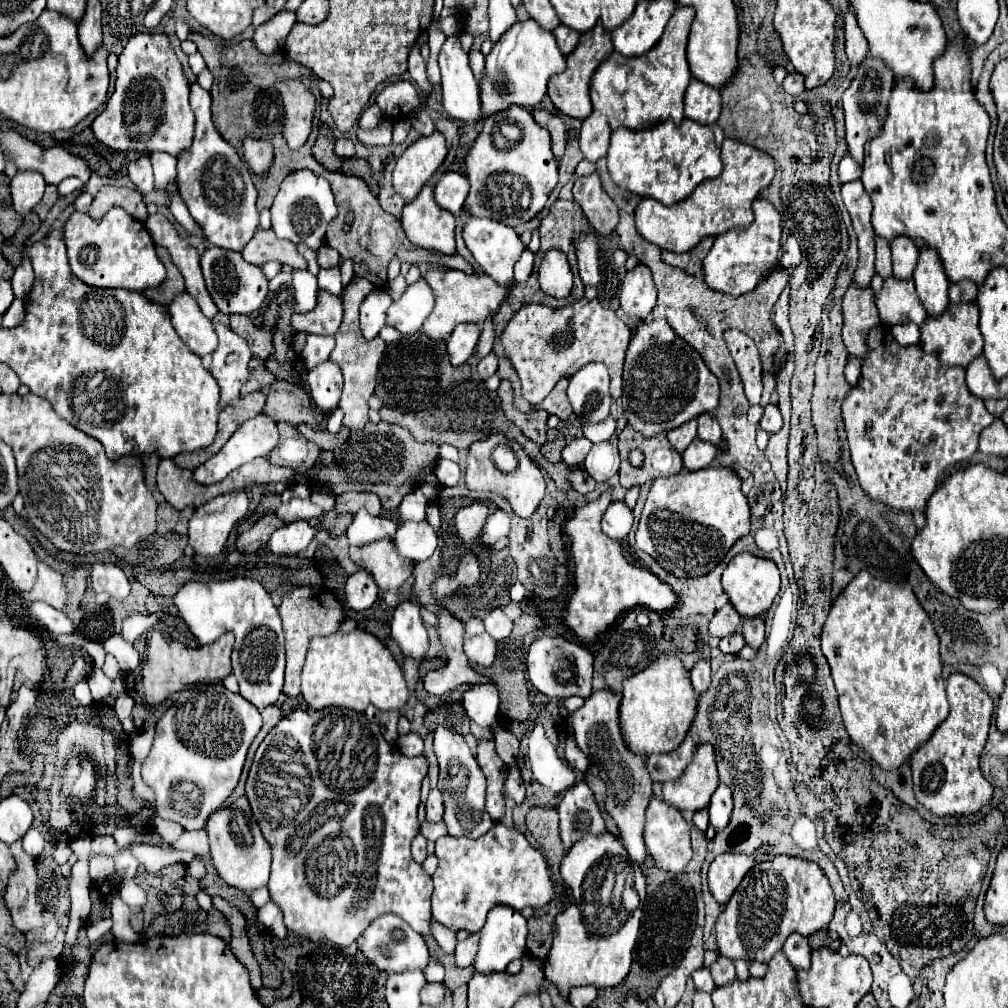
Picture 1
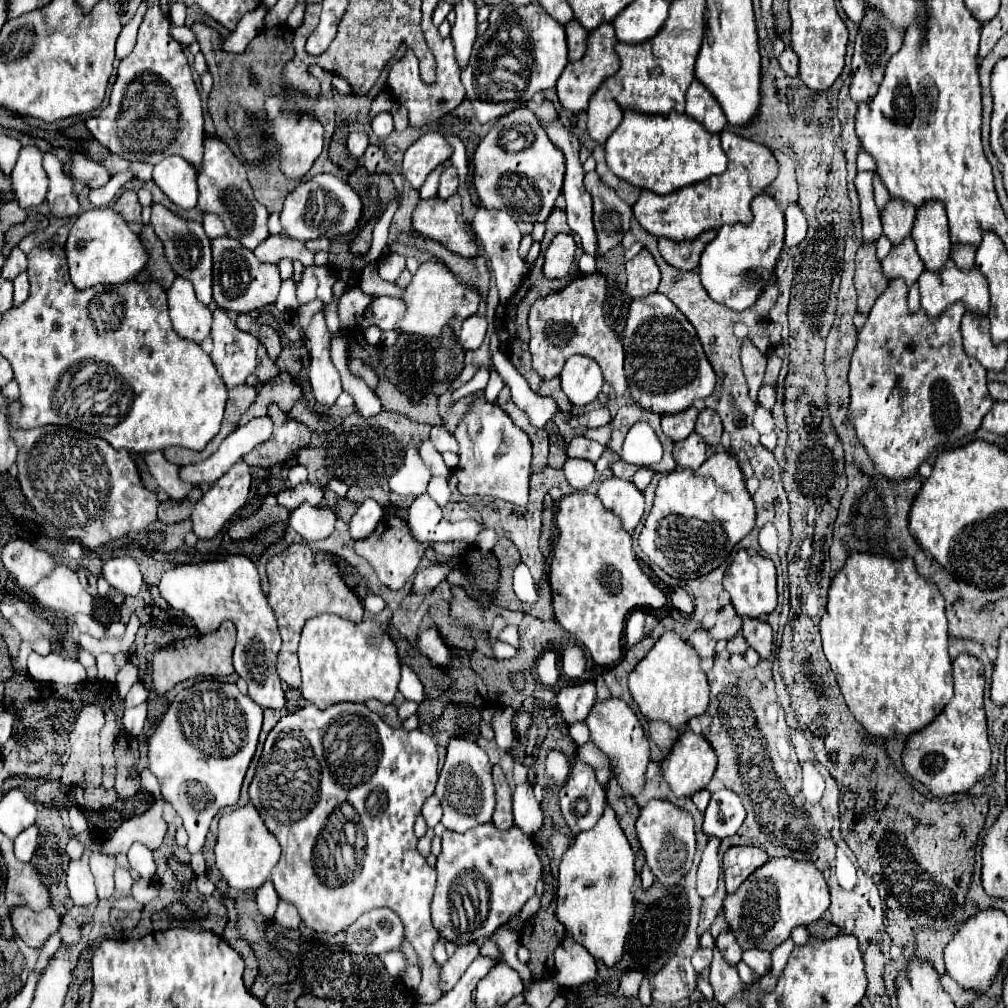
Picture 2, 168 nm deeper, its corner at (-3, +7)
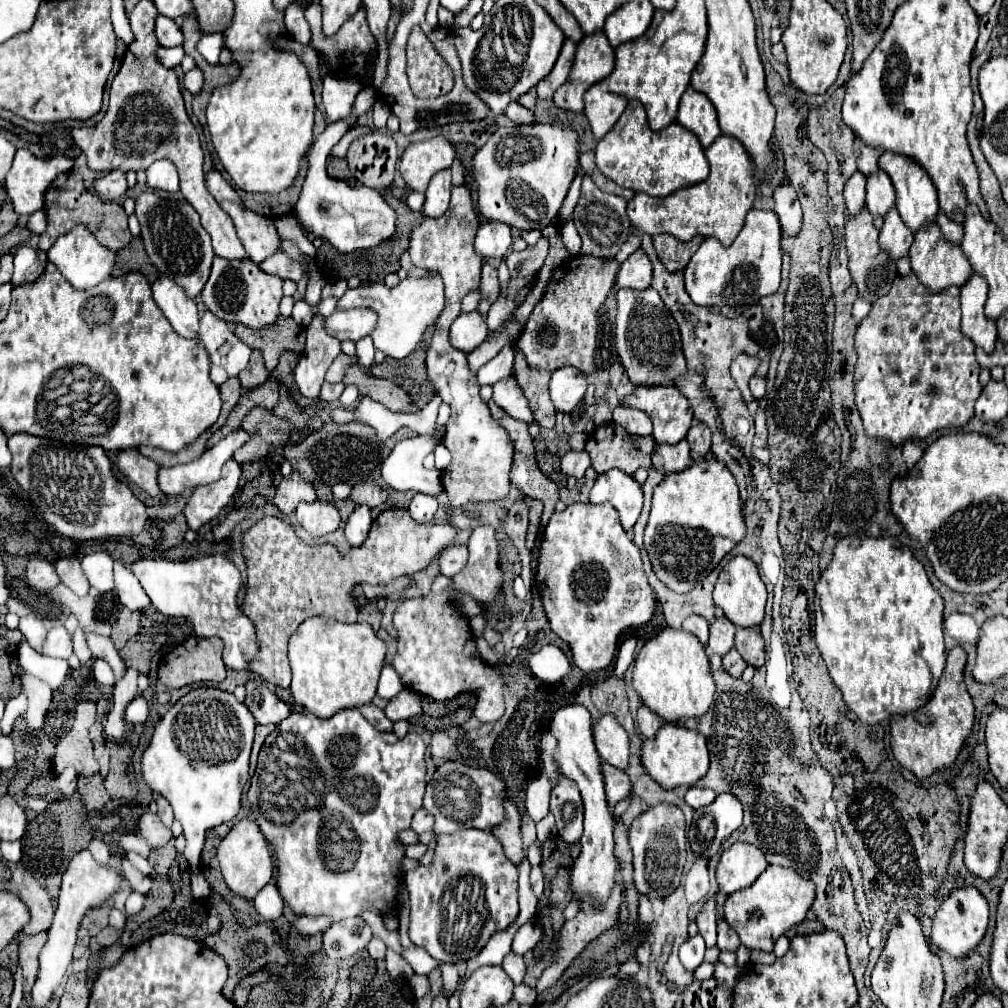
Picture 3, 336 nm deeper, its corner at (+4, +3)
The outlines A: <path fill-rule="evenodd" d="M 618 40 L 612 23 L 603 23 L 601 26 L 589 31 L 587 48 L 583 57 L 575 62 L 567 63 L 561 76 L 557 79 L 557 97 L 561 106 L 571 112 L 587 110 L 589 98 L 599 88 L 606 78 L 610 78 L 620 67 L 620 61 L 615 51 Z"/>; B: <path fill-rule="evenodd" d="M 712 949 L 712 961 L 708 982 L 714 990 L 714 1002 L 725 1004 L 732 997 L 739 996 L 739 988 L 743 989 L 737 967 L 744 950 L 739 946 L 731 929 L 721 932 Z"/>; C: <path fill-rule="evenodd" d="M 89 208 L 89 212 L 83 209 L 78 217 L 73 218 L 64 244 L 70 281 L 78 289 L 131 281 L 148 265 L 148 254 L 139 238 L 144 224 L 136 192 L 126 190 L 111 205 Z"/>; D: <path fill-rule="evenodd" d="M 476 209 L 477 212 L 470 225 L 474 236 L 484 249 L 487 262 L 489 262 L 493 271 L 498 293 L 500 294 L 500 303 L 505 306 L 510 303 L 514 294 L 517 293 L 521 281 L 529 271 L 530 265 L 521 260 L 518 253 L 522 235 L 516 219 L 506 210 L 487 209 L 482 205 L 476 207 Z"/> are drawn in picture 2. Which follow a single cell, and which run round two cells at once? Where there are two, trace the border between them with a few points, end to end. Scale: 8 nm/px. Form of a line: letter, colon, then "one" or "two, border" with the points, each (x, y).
A: one
B: two, border (717, 945), (721, 955), (730, 964), (734, 965)
C: two, border (111, 205), (123, 218), (128, 227), (138, 235)
D: one

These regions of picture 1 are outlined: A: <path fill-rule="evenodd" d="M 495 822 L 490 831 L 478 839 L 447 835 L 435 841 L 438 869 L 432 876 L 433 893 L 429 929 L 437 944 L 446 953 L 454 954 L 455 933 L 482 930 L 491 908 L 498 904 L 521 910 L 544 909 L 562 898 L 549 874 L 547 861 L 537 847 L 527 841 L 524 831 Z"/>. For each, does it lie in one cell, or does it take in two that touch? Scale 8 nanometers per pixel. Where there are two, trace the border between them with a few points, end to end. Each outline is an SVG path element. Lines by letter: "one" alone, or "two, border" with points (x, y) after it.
A: two, border (432, 918), (447, 926), (454, 933)

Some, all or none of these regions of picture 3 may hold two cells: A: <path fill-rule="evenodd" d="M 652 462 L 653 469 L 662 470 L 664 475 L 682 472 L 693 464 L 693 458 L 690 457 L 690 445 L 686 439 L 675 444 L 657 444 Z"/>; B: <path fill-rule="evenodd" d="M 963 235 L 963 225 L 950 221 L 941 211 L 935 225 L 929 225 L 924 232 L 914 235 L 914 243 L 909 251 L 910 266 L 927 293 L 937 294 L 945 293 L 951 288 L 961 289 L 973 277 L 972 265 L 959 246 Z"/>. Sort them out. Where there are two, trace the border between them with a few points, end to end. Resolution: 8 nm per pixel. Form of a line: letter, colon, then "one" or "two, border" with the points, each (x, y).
A: one
B: two, border (937, 222), (941, 234), (948, 241), (958, 245)

